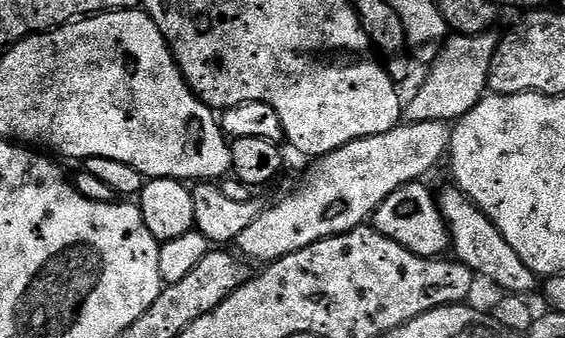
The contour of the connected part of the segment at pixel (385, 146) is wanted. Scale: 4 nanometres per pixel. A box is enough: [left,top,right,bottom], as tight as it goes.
[236,122,450,264]

